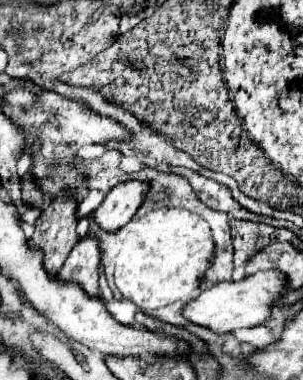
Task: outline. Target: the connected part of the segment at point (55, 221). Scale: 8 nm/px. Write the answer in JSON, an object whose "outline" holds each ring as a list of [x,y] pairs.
{"outline":[[[63,192],[35,222],[35,232],[29,238],[29,244],[31,248],[39,248],[43,252],[43,268],[47,268],[49,276],[57,276],[71,248],[77,244],[75,210],[75,198]]]}

